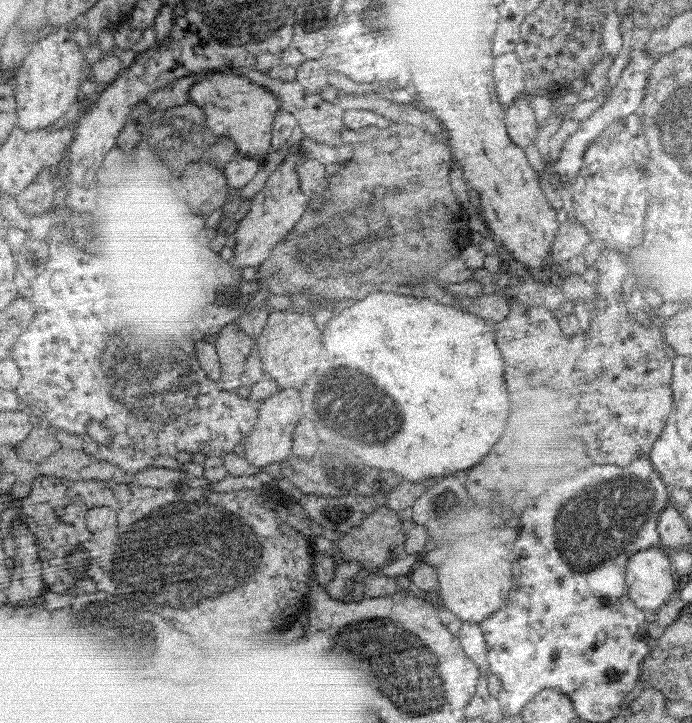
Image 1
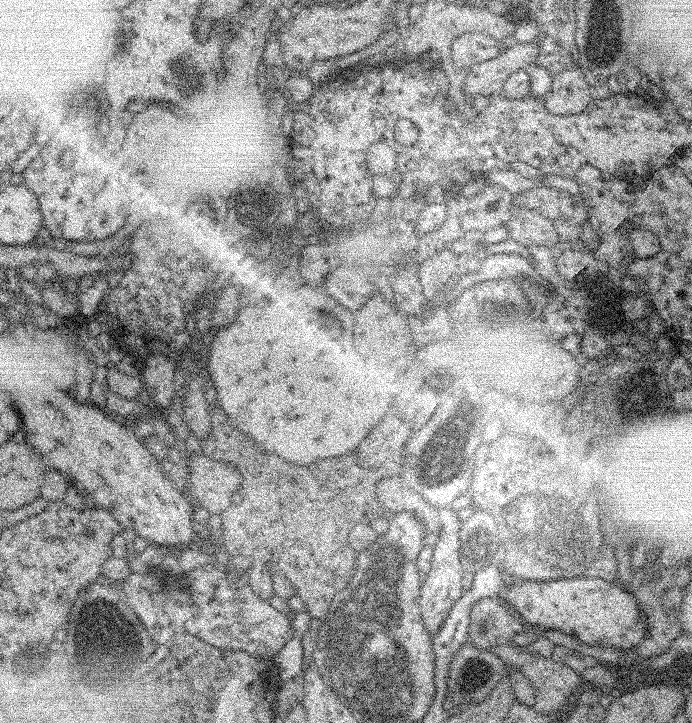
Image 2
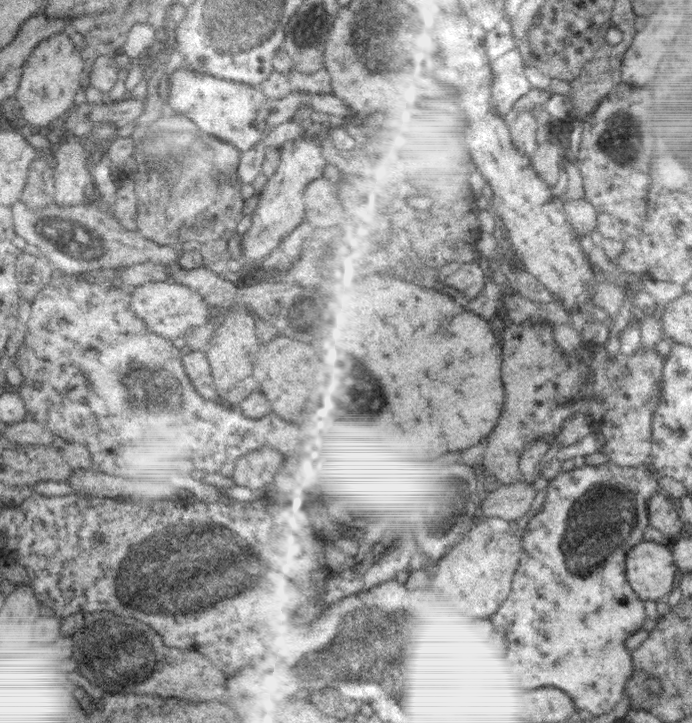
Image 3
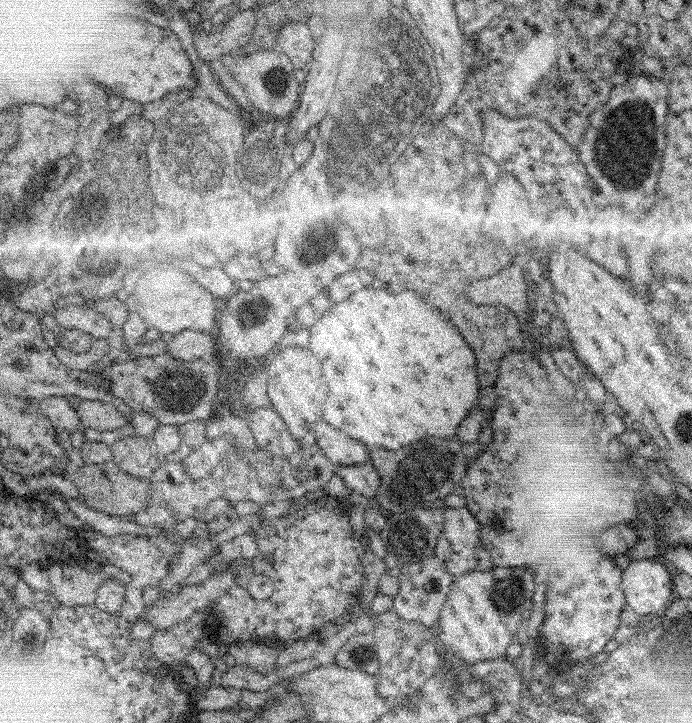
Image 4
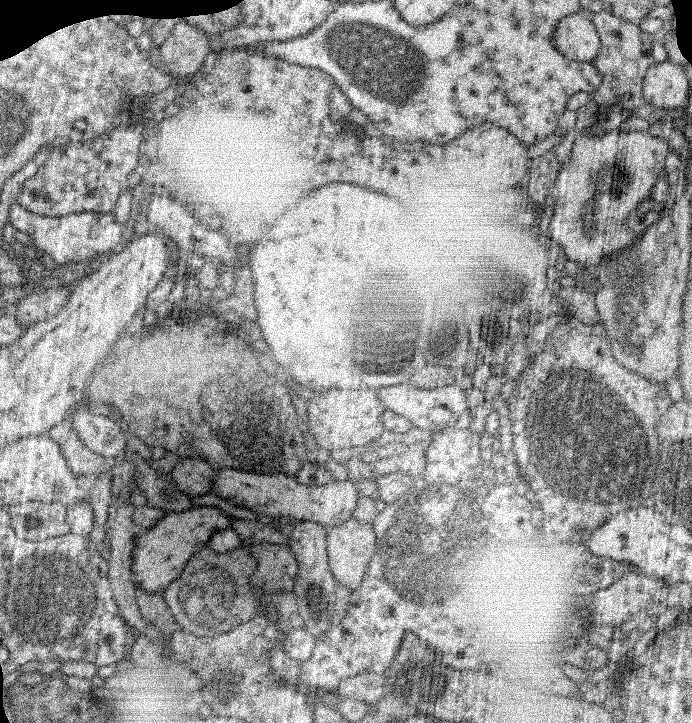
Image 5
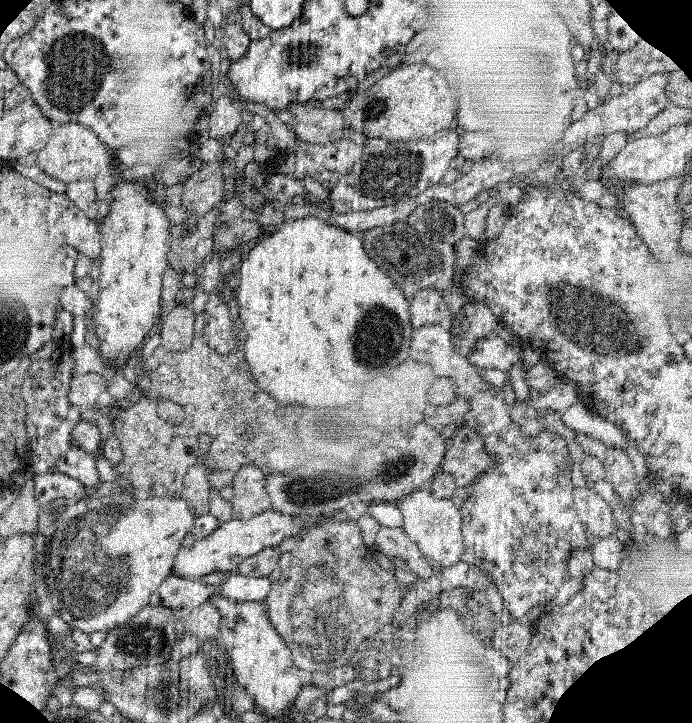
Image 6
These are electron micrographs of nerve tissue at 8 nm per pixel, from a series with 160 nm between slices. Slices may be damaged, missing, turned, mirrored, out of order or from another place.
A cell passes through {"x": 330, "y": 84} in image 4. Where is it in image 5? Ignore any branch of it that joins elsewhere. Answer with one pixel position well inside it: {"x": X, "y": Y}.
{"x": 275, "y": 493}

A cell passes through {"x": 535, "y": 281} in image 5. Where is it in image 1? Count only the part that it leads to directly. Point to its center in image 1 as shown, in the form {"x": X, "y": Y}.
{"x": 372, "y": 544}

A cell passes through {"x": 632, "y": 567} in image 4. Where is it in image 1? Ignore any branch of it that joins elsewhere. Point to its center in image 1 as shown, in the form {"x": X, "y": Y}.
{"x": 650, "y": 581}

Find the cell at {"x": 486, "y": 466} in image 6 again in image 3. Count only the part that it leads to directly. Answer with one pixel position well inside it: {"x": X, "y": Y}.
{"x": 197, "y": 365}

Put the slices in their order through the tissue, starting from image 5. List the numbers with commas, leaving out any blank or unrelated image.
5, 1, 3, 6, 2, 4

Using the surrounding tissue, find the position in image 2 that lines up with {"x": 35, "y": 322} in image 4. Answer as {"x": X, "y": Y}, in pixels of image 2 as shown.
{"x": 675, "y": 323}

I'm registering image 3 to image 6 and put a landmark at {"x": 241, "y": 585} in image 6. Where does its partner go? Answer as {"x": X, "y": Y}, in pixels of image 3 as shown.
{"x": 268, "y": 137}

